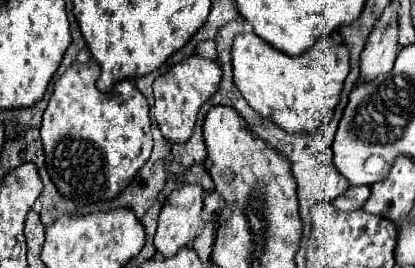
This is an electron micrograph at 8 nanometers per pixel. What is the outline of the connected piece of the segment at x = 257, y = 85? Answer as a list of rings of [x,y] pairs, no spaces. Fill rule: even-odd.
[[[238,34],[232,46],[232,66],[234,66],[234,84],[242,92],[244,100],[266,120],[272,120],[276,126],[286,130],[288,134],[312,134],[332,120],[334,110],[340,102],[340,92],[344,80],[350,72],[350,56],[344,42],[338,40],[336,34],[320,38],[310,50],[300,56],[288,56],[268,42],[264,42],[256,34]]]

